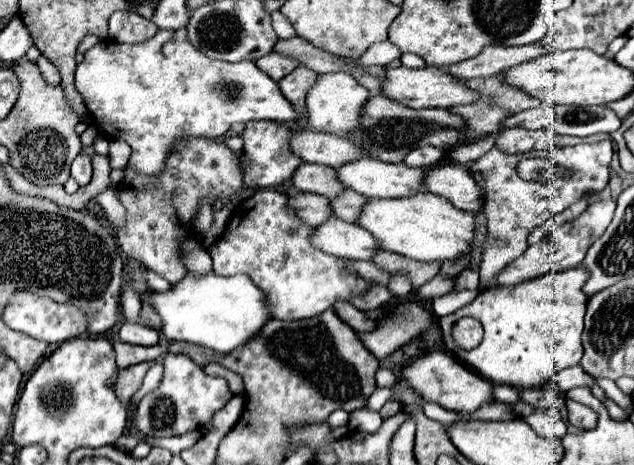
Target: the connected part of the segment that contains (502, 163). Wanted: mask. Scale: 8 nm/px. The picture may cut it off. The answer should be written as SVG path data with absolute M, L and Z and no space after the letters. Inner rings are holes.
M603 140L597 144L579 144L579 146L567 146L567 148L549 148L549 150L533 150L527 154L505 154L497 148L491 148L483 158L479 158L477 162L467 164L467 170L471 172L471 176L475 178L475 182L486 192L484 212L489 220L489 236L493 240L497 240L499 244L491 244L487 246L487 250L483 252L483 262L481 262L481 288L489 288L497 274L511 264L513 260L517 260L519 256L525 254L527 250L527 236L529 232L543 224L545 220L549 220L553 214L559 214L563 210L567 210L571 204L583 200L583 198L593 198L597 194L601 194L601 190L609 184L611 180L611 172L609 172L609 164L611 164L611 140ZM529 156L541 156L541 158L549 158L559 166L569 168L573 174L567 178L555 178L551 182L527 182L521 180L517 176L517 164L521 158L529 158Z

